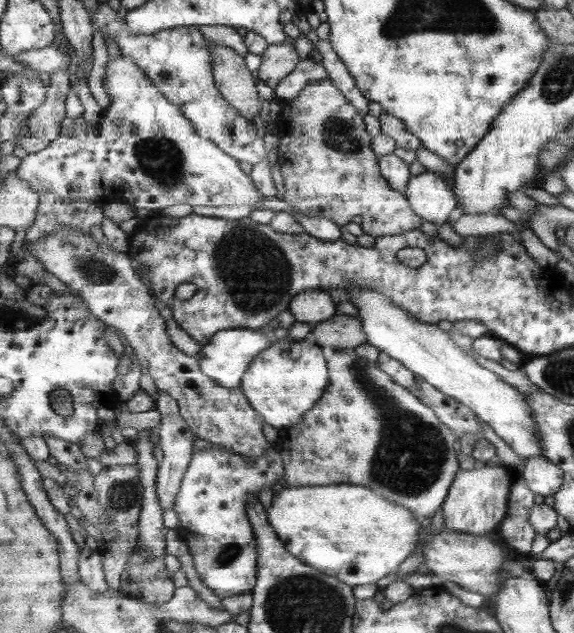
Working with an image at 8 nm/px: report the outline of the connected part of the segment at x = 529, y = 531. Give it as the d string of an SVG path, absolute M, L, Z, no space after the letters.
M517 475L509 496L509 514L499 527L503 539L517 552L529 555L535 532L528 520L529 509L534 506L534 493L524 486Z

